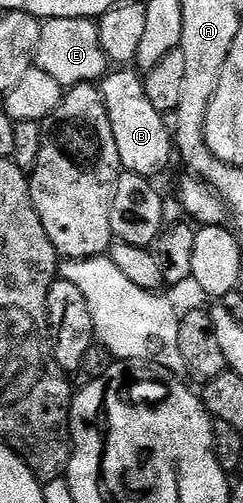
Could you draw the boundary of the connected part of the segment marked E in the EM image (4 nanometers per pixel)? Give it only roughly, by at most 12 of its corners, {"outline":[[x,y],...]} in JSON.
{"outline":[[48,17],[34,68],[61,87],[109,73],[99,26]]}

